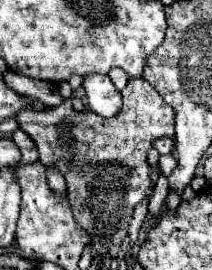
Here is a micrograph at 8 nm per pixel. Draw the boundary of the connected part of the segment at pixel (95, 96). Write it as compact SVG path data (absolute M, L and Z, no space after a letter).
M89 74L83 80L85 88L85 98L87 98L87 108L103 118L113 118L119 114L123 102L121 102L121 92L111 84L107 74Z

